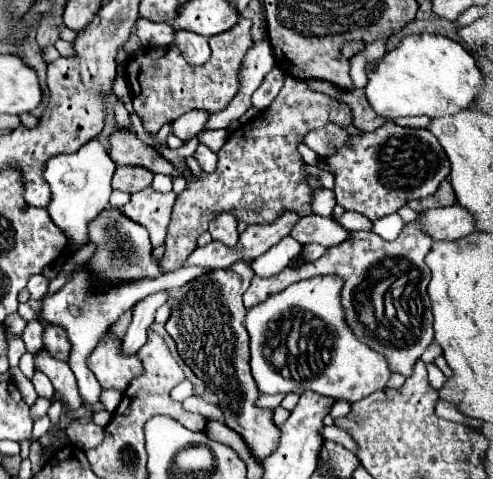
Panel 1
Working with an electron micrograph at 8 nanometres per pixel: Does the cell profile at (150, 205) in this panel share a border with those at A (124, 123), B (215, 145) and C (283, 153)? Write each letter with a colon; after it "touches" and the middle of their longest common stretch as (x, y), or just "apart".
A: apart
B: apart
C: touches (170, 219)

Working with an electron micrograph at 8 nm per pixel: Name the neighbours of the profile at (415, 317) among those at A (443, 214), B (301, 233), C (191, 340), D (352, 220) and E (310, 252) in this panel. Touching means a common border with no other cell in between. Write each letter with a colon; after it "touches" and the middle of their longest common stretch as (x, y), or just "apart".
A: touches (423, 231)
B: touches (341, 243)
C: touches (244, 293)
D: touches (360, 230)
E: touches (318, 258)

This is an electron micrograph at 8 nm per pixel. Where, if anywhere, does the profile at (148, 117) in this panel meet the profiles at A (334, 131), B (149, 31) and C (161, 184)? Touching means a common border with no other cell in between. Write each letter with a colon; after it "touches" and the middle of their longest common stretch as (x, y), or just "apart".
A: apart
B: touches (158, 45)
C: apart

